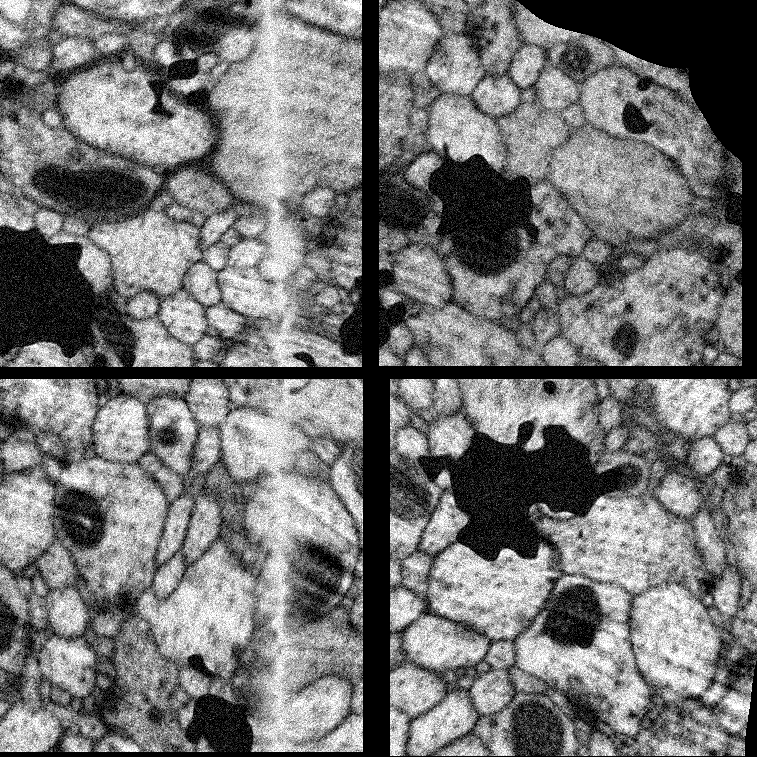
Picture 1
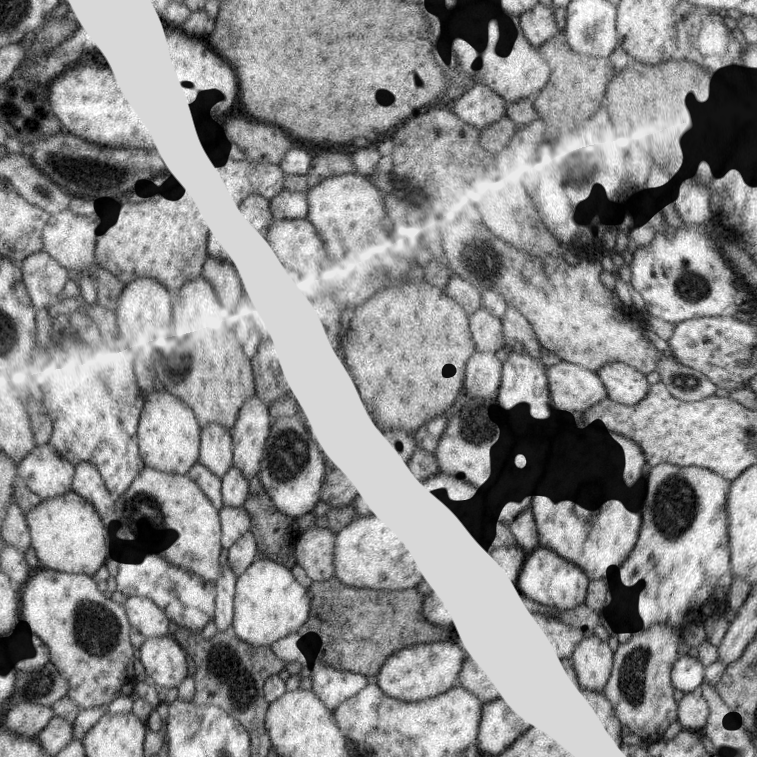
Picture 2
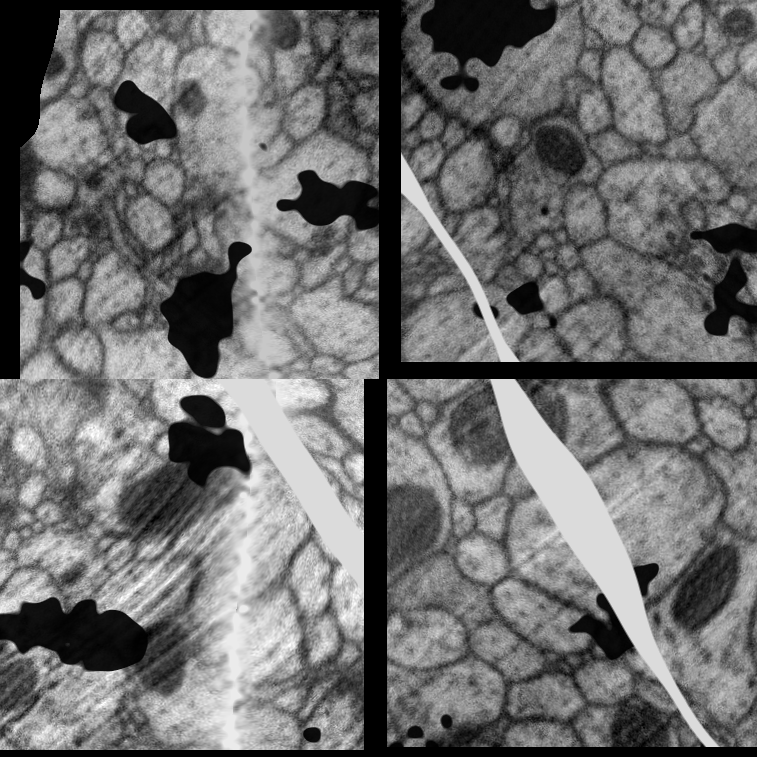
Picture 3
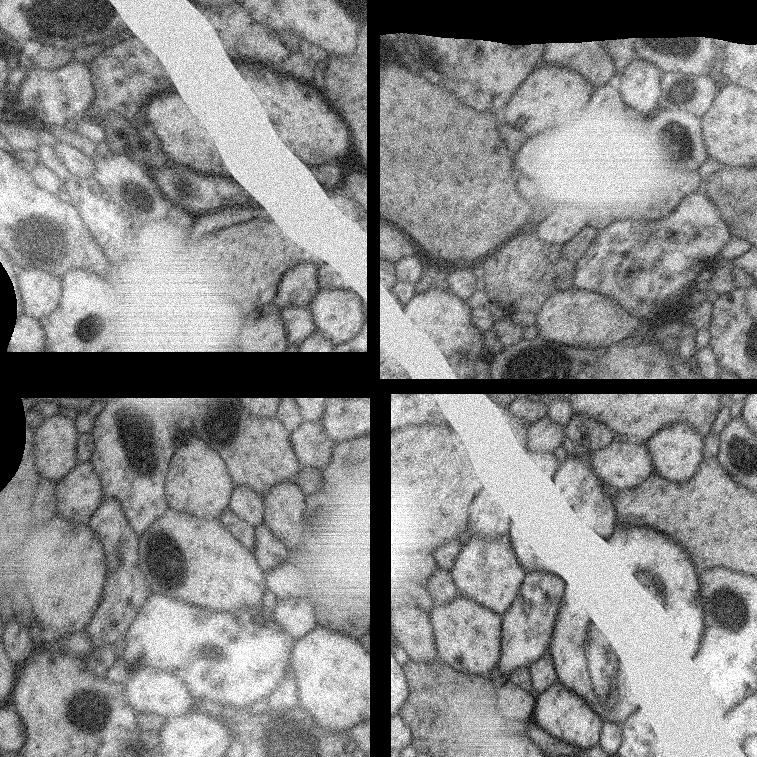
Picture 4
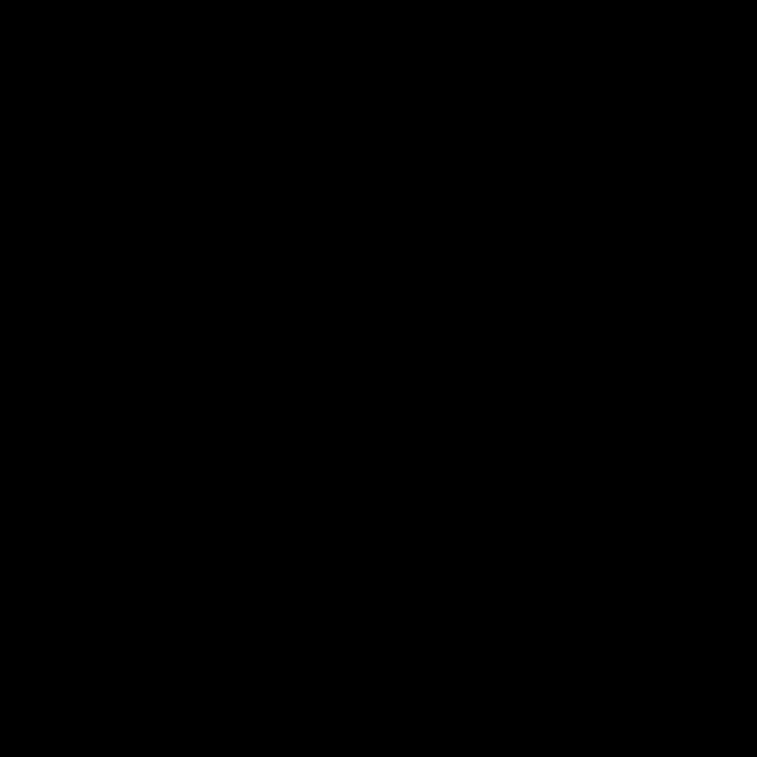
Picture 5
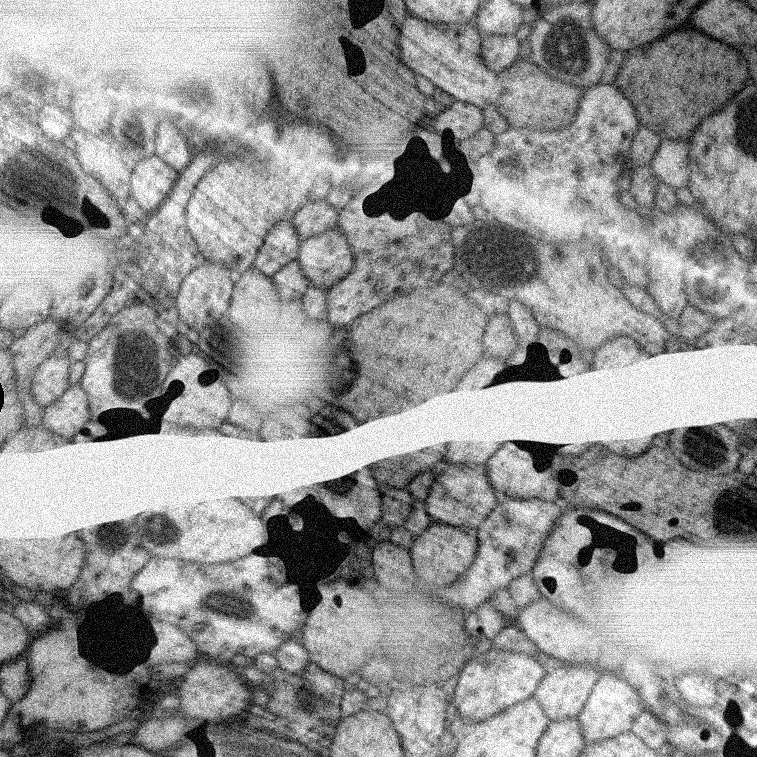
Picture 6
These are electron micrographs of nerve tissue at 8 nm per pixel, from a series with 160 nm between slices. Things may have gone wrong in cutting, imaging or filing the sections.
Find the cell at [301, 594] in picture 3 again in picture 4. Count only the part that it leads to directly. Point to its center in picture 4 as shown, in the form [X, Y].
[297, 322]

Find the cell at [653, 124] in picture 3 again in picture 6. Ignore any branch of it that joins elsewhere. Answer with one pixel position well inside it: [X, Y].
[450, 58]

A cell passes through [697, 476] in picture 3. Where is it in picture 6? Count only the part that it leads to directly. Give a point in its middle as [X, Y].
[602, 571]

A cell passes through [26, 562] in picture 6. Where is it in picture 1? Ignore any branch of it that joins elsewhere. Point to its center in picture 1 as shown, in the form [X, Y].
[21, 526]

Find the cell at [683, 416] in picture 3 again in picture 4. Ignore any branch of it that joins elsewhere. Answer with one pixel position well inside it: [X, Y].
[623, 465]

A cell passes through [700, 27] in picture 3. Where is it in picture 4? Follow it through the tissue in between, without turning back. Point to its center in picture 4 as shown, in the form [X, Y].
[640, 84]

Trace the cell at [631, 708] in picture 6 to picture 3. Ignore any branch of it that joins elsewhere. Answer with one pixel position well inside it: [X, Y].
[608, 680]

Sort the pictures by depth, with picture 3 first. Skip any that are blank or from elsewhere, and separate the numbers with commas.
3, 1, 2, 4, 6

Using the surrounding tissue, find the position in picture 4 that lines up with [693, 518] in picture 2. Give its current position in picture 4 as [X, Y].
[752, 624]

